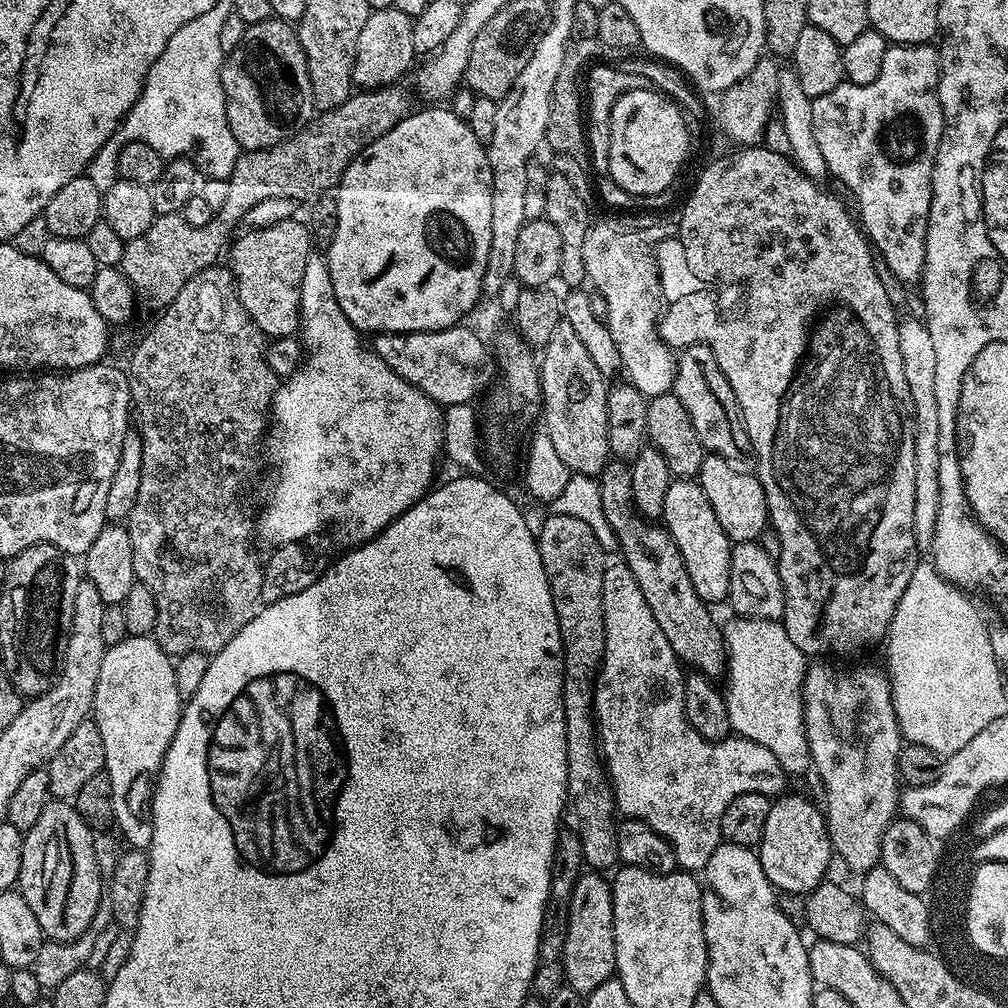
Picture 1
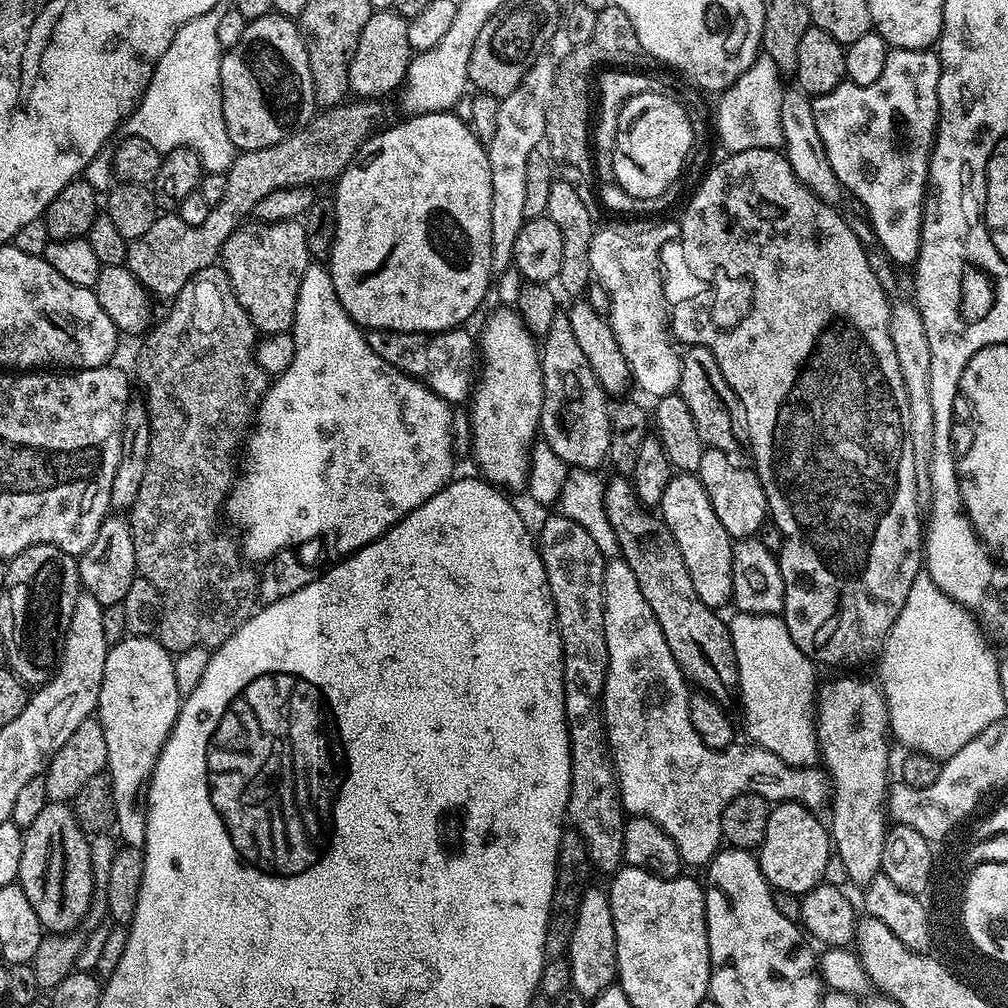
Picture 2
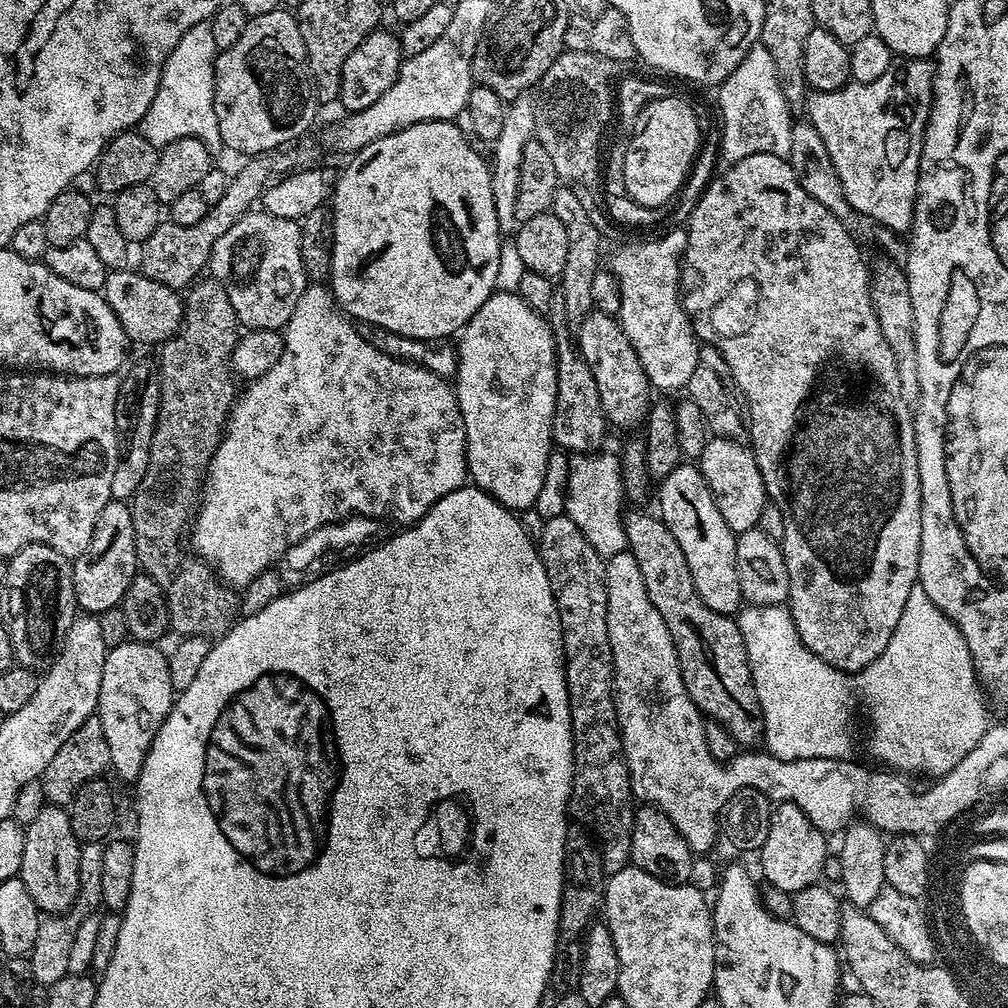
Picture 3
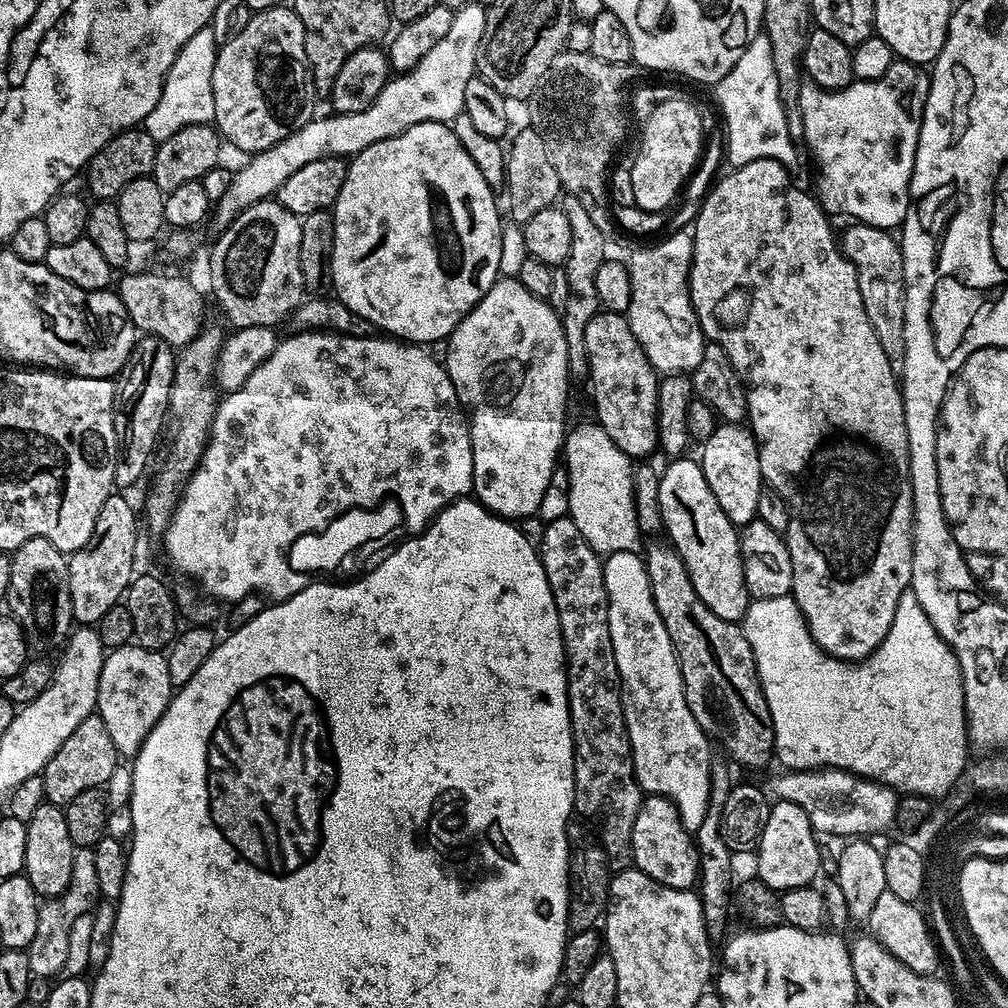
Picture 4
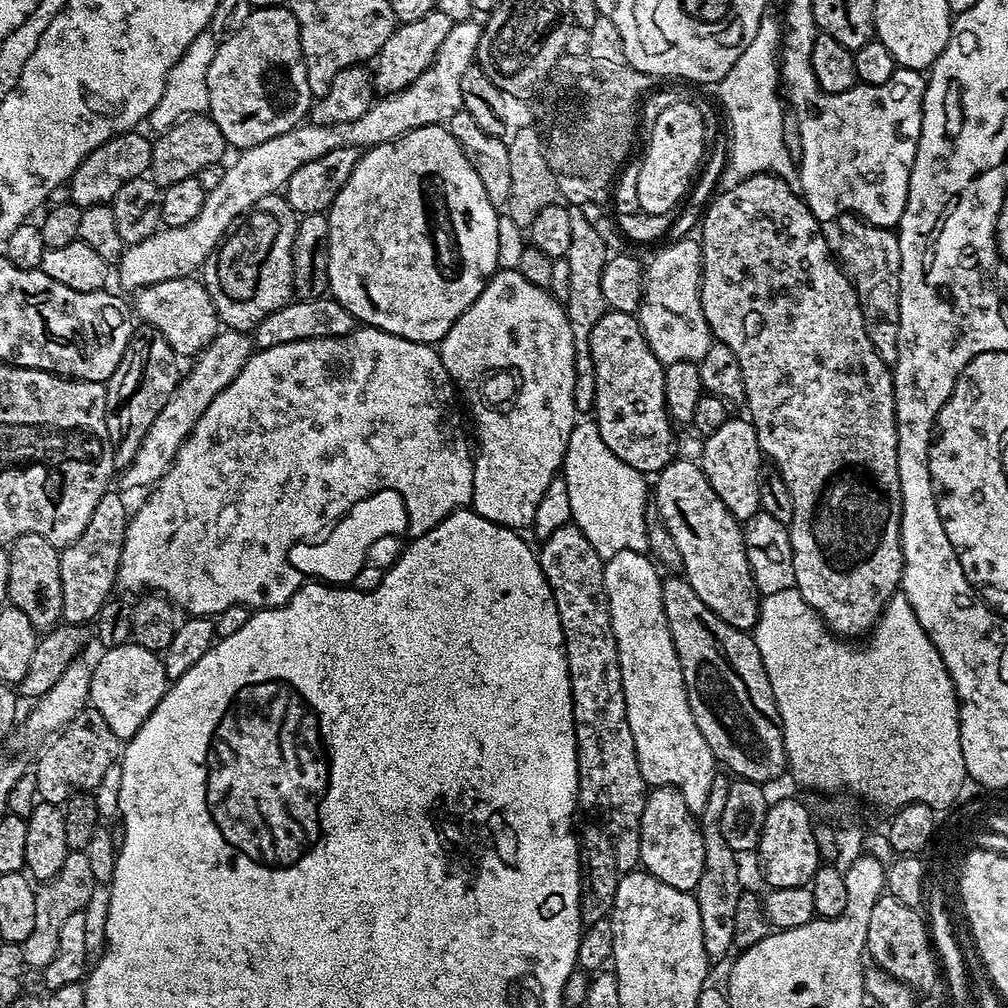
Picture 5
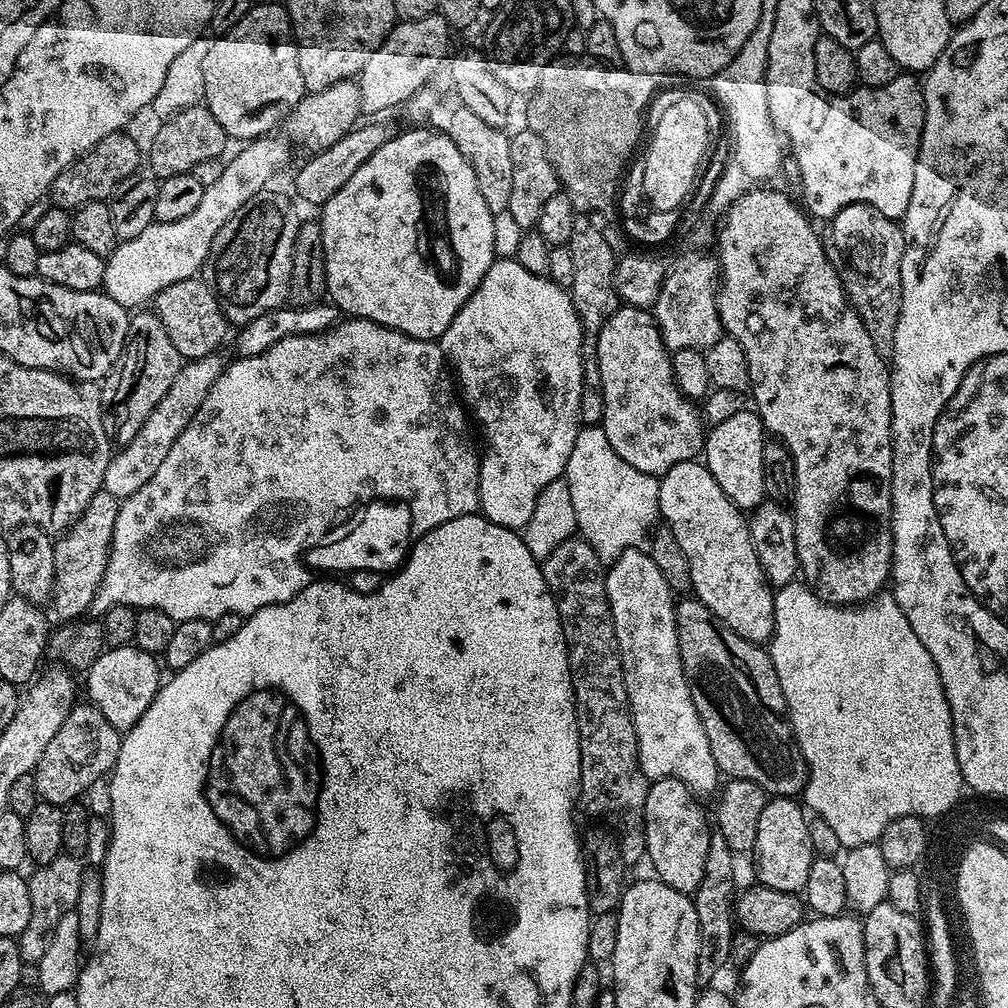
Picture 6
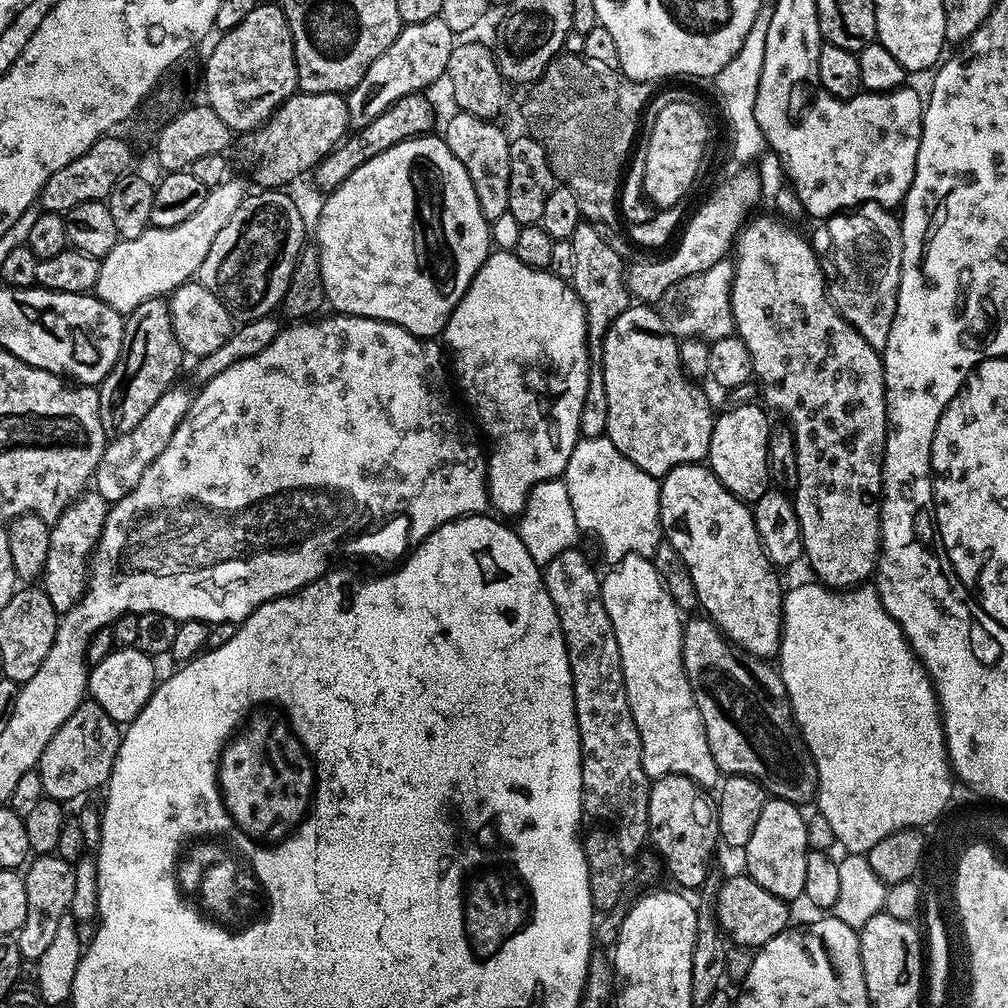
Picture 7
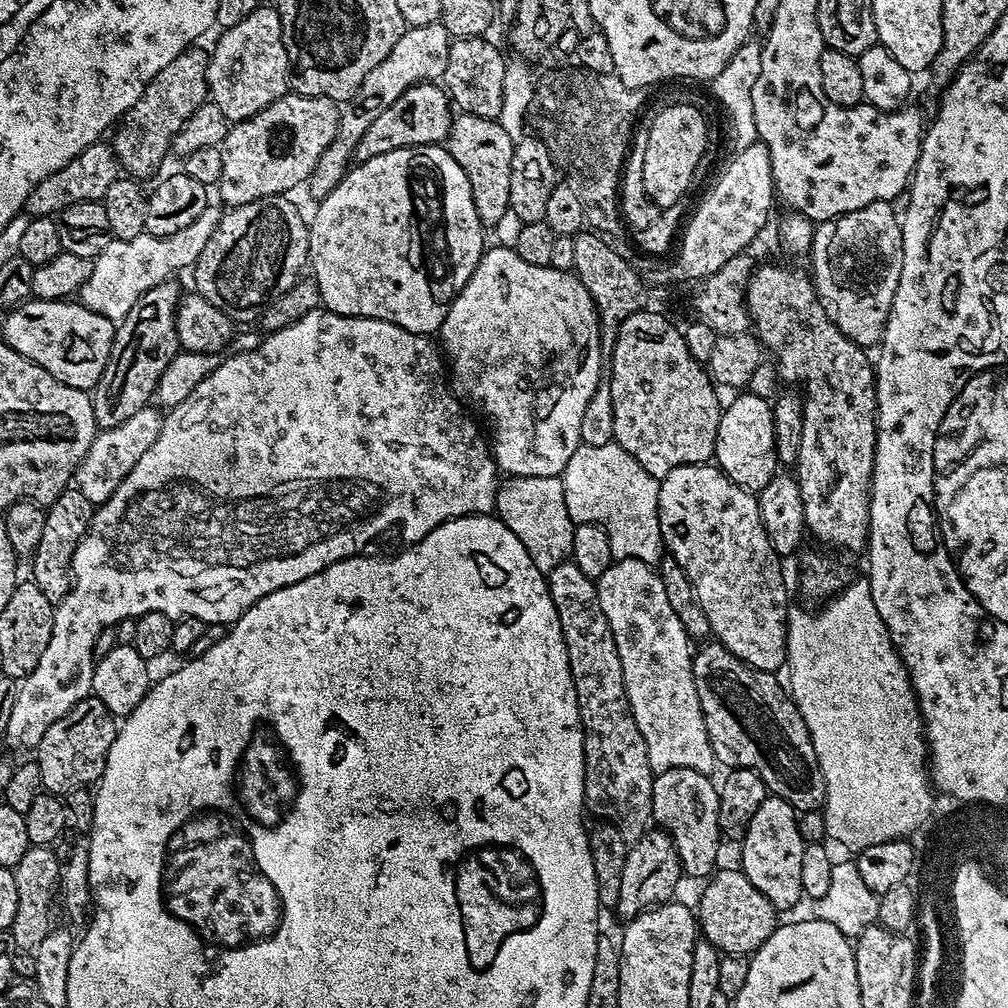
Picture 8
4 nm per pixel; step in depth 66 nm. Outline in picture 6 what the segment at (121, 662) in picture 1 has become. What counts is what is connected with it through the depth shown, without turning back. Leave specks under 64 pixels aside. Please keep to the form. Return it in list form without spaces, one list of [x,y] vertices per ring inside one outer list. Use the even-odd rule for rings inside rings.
[[[135,646],[108,648],[87,668],[87,699],[95,708],[102,710],[102,718],[106,718],[110,726],[127,730],[133,728],[138,718],[142,718],[142,714],[146,714],[162,683],[161,665],[158,660],[156,665],[156,660],[157,657],[153,653],[144,652]]]

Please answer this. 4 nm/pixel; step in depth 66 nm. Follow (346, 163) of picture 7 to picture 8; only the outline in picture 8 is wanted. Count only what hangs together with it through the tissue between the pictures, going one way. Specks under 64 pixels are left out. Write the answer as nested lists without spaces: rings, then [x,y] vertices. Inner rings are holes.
[[[436,82],[418,83],[410,90],[406,90],[402,94],[402,98],[398,98],[393,104],[386,106],[386,110],[382,110],[382,114],[378,114],[378,118],[374,118],[373,124],[366,129],[366,134],[362,134],[362,139],[358,141],[354,157],[355,163],[364,164],[370,158],[378,158],[378,154],[390,154],[390,150],[422,146],[423,144],[440,144],[447,141],[453,119],[454,105],[447,91]]]

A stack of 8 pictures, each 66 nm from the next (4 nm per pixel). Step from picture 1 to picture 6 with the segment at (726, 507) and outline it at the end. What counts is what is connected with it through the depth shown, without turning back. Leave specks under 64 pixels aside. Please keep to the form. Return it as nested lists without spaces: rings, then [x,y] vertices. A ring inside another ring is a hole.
[[[745,410],[726,418],[726,422],[711,425],[702,449],[702,463],[708,467],[714,482],[722,486],[722,494],[741,510],[751,510],[763,504],[765,475],[762,450],[766,441],[766,429],[759,412]]]

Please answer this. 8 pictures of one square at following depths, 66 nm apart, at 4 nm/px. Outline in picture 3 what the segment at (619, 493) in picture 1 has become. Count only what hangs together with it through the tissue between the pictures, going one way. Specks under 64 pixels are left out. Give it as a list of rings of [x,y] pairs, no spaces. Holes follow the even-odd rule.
[[[632,510],[625,515],[624,529],[626,530],[626,538],[628,539],[627,551],[632,553],[633,558],[638,562],[638,570],[642,574],[642,582],[646,582],[646,594],[650,594],[650,602],[654,602],[654,610],[658,610],[658,614],[662,614],[662,622],[666,622],[666,630],[670,630],[670,638],[676,647],[678,654],[678,662],[680,663],[680,673],[684,679],[684,685],[688,691],[688,696],[696,704],[701,714],[709,720],[716,720],[720,723],[728,733],[736,740],[740,746],[756,746],[761,743],[764,734],[764,719],[762,719],[762,710],[758,706],[758,694],[754,690],[754,682],[750,674],[750,666],[748,665],[748,655],[746,654],[746,642],[742,642],[742,634],[735,619],[730,616],[723,616],[714,610],[710,610],[710,606],[706,606],[706,602],[702,602],[702,598],[698,598],[698,590],[694,590],[694,578],[690,574],[690,566],[686,566],[686,554],[682,554],[682,546],[678,546],[678,538],[674,538],[674,534],[670,534],[670,530],[659,515],[648,513],[648,510]]]

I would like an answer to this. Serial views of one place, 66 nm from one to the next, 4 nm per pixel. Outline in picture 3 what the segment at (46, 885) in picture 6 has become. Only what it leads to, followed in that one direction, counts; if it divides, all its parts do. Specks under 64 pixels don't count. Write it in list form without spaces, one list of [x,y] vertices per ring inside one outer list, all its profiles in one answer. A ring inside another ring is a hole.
[[[84,842],[80,846],[78,858],[78,882],[80,889],[72,907],[66,912],[48,914],[41,919],[38,926],[38,938],[34,942],[32,951],[27,957],[28,965],[32,971],[32,979],[37,985],[50,986],[58,982],[64,976],[69,975],[69,955],[73,949],[75,935],[87,916],[99,913],[103,905],[101,879],[102,879],[102,856],[104,844],[100,842]]]

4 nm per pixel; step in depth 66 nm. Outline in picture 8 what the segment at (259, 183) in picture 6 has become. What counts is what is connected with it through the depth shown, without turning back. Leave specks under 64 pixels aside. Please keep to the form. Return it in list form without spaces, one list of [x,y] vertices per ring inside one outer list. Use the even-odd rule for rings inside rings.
[[[209,206],[198,214],[190,226],[178,230],[178,234],[169,236],[149,236],[147,234],[129,240],[113,238],[92,260],[90,278],[86,278],[83,287],[78,293],[79,301],[95,313],[102,314],[114,322],[123,320],[133,308],[134,302],[154,286],[164,280],[171,280],[183,268],[191,269],[196,263],[198,254],[210,242],[210,234],[214,234],[216,223],[222,215],[221,209]]]

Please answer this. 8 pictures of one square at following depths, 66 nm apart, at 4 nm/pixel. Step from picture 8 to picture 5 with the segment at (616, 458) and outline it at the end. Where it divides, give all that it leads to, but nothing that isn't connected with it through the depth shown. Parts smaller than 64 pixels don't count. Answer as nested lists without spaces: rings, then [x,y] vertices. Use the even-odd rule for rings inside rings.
[[[584,418],[576,423],[570,434],[568,449],[564,455],[562,475],[570,494],[571,523],[586,534],[590,546],[598,550],[604,561],[622,554],[622,550],[648,552],[646,534],[646,510],[650,506],[650,484],[645,473],[626,466],[606,442],[598,430],[595,419]]]

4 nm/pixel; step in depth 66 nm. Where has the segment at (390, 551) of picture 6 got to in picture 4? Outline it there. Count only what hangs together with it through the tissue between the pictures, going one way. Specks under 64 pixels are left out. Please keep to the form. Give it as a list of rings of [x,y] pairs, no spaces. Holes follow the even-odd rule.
[[[391,498],[373,508],[351,508],[332,520],[324,529],[302,535],[292,543],[287,556],[288,565],[301,576],[307,576],[310,572],[334,570],[358,548],[371,540],[386,537],[392,530],[399,529],[403,522],[404,512],[400,504]]]

